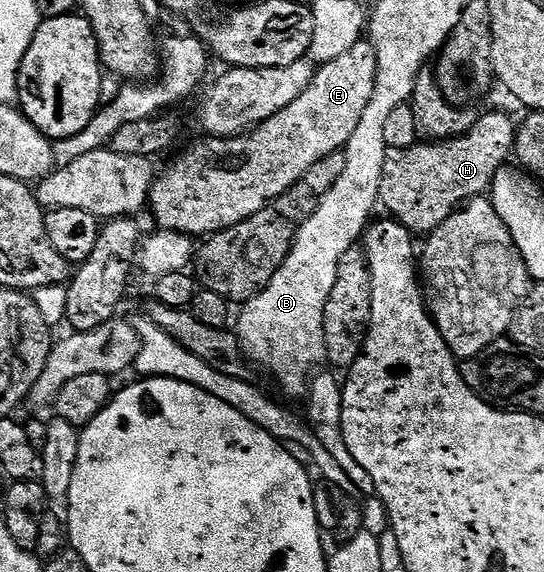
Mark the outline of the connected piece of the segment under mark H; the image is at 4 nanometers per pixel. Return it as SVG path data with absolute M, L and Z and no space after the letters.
M488 112L485 116L481 115L477 119L476 125L466 133L465 136L456 136L452 140L438 140L435 142L418 142L413 148L406 150L398 150L397 148L389 148L386 154L386 162L382 162L382 182L380 183L380 198L379 203L388 207L387 215L399 222L404 228L408 229L413 234L431 234L435 228L442 226L442 222L446 222L446 218L450 218L457 208L468 203L469 200L474 200L483 197L489 191L494 182L494 178L498 174L498 170L505 167L509 163L510 157L513 155L516 146L516 130L518 124L514 119L511 120L504 112Z

